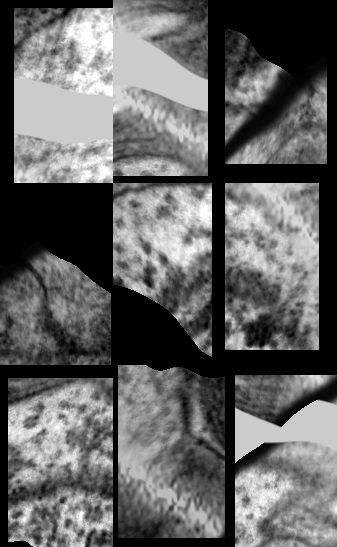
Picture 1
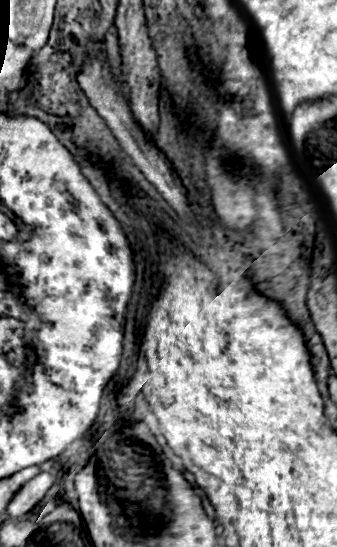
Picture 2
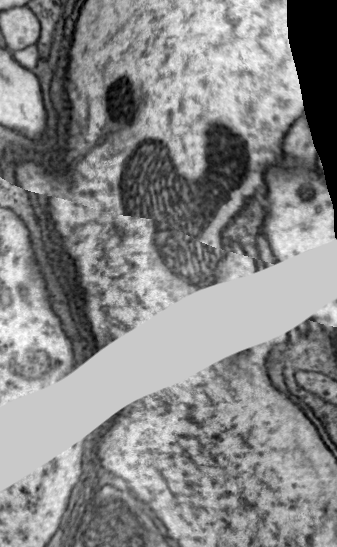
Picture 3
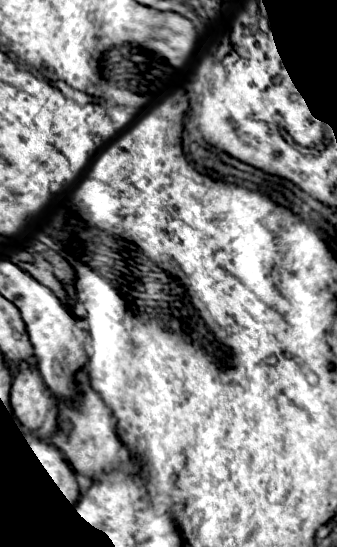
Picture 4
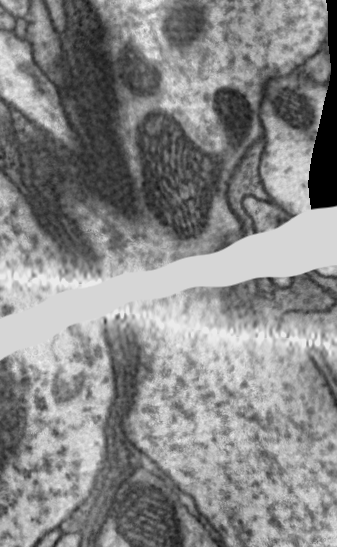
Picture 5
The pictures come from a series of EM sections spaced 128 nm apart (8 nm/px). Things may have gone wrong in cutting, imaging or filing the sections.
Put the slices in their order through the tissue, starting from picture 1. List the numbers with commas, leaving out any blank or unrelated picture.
1, 2, 5, 3, 4

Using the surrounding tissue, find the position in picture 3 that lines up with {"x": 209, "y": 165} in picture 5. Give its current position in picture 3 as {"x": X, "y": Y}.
{"x": 193, "y": 193}

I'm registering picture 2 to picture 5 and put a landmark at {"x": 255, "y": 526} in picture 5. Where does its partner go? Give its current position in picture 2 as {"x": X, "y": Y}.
{"x": 235, "y": 479}

